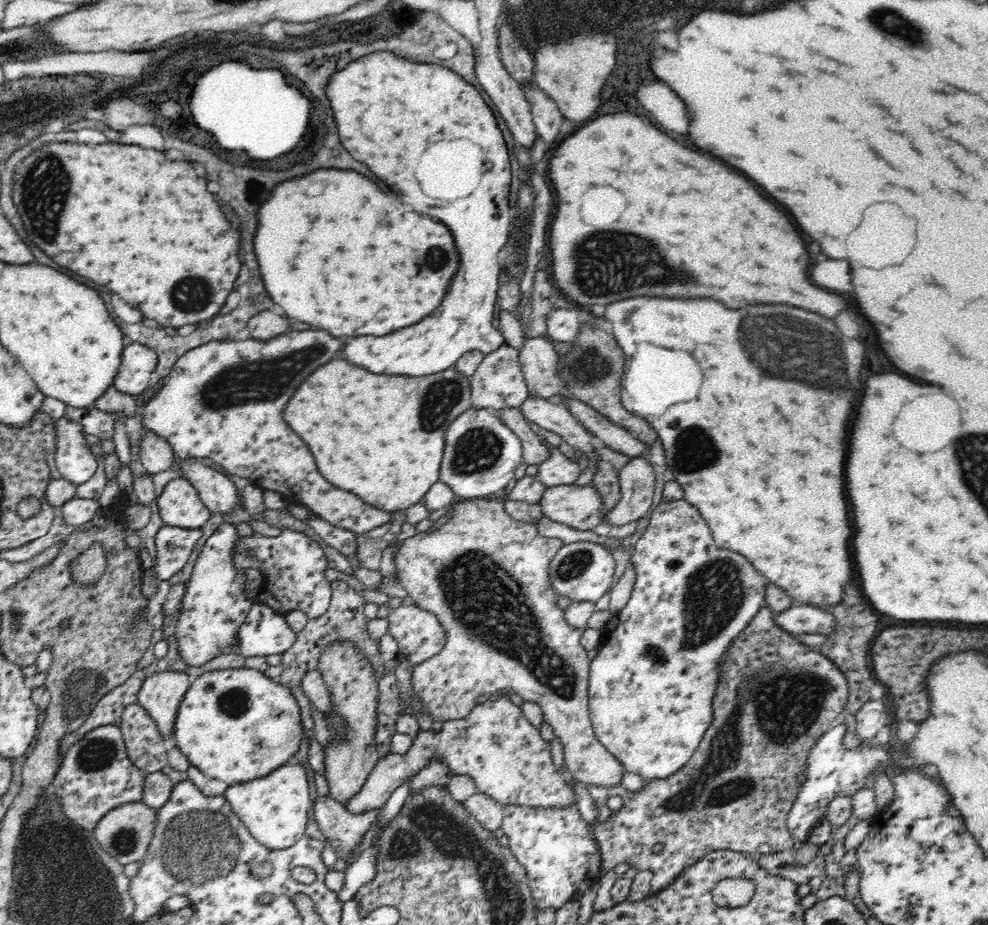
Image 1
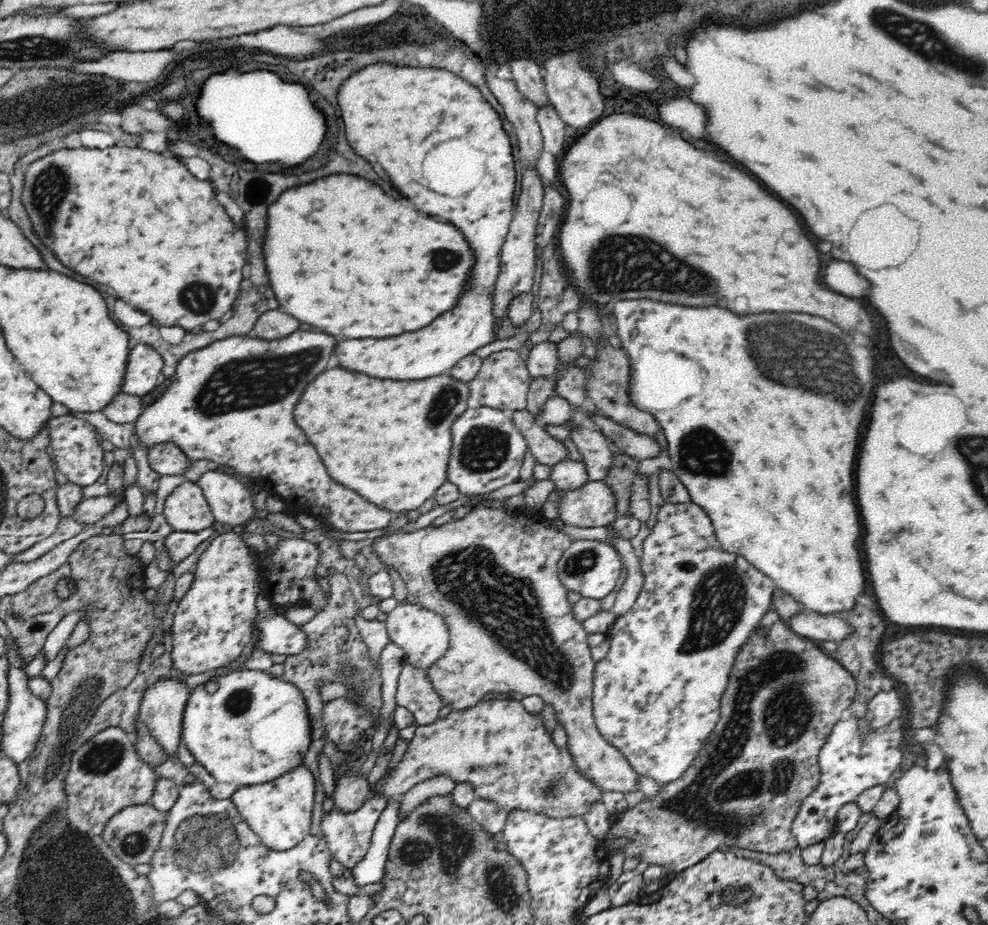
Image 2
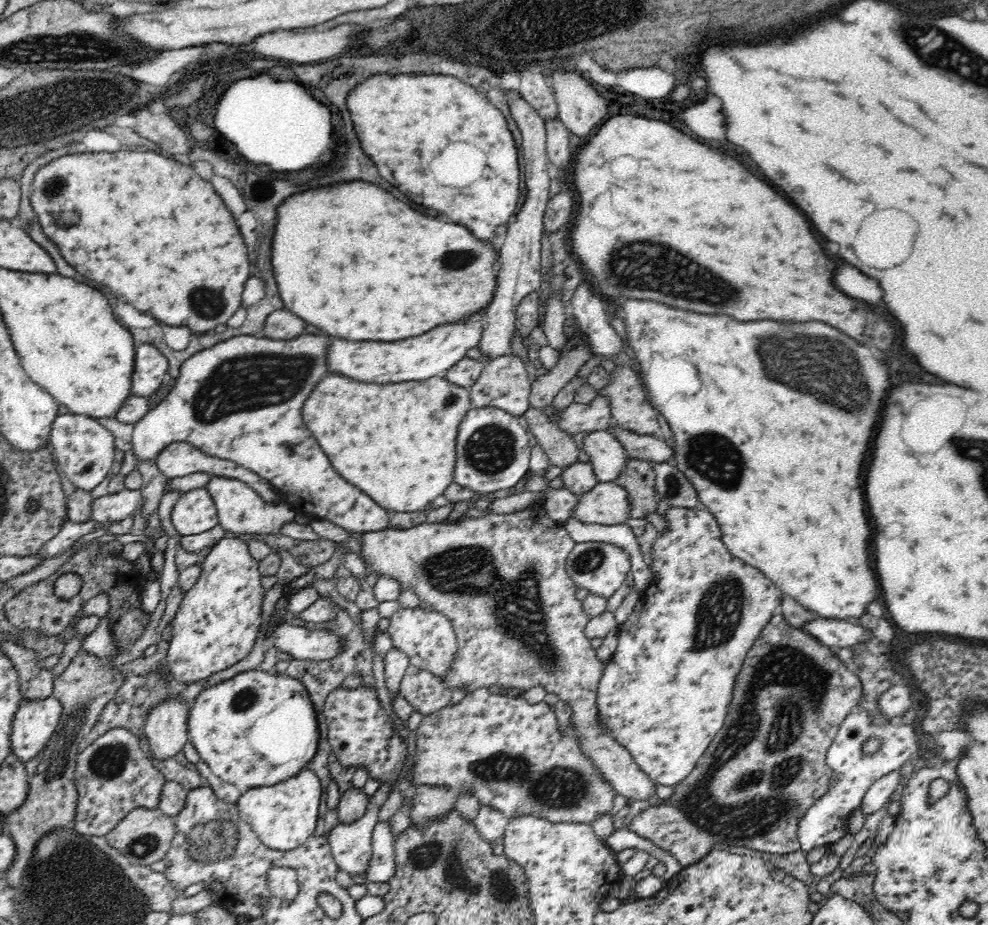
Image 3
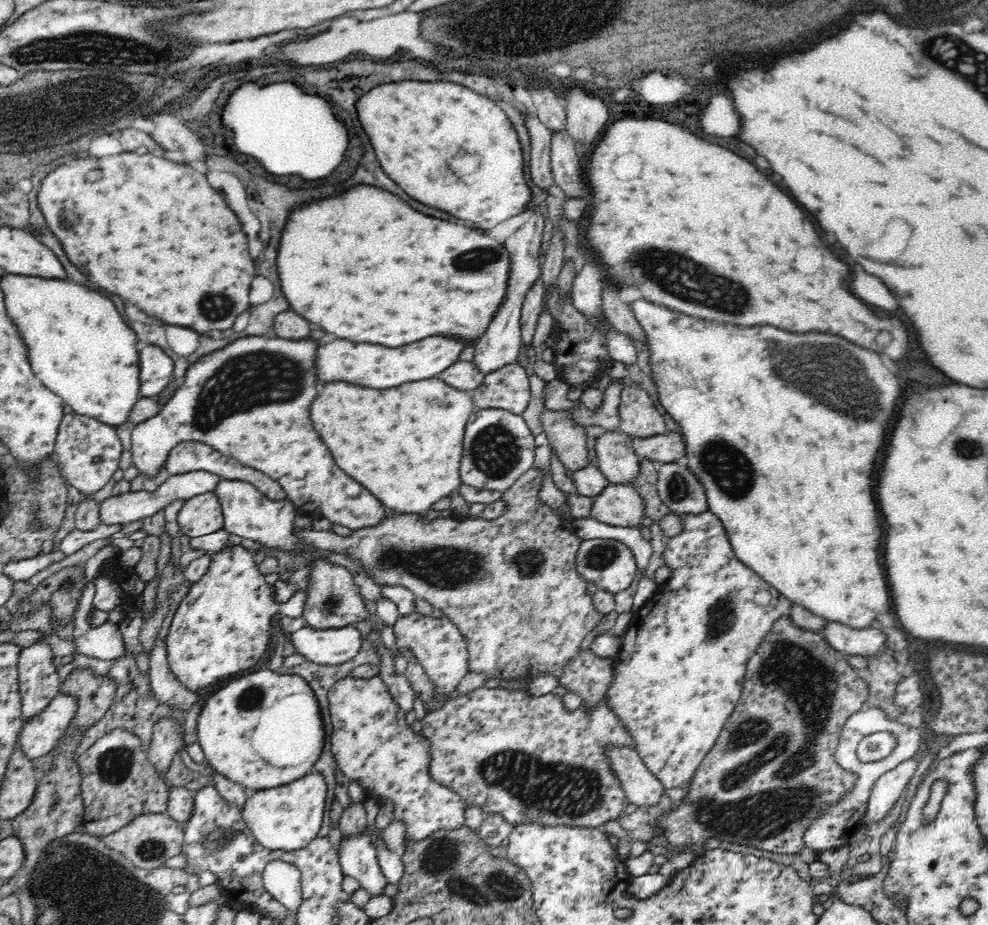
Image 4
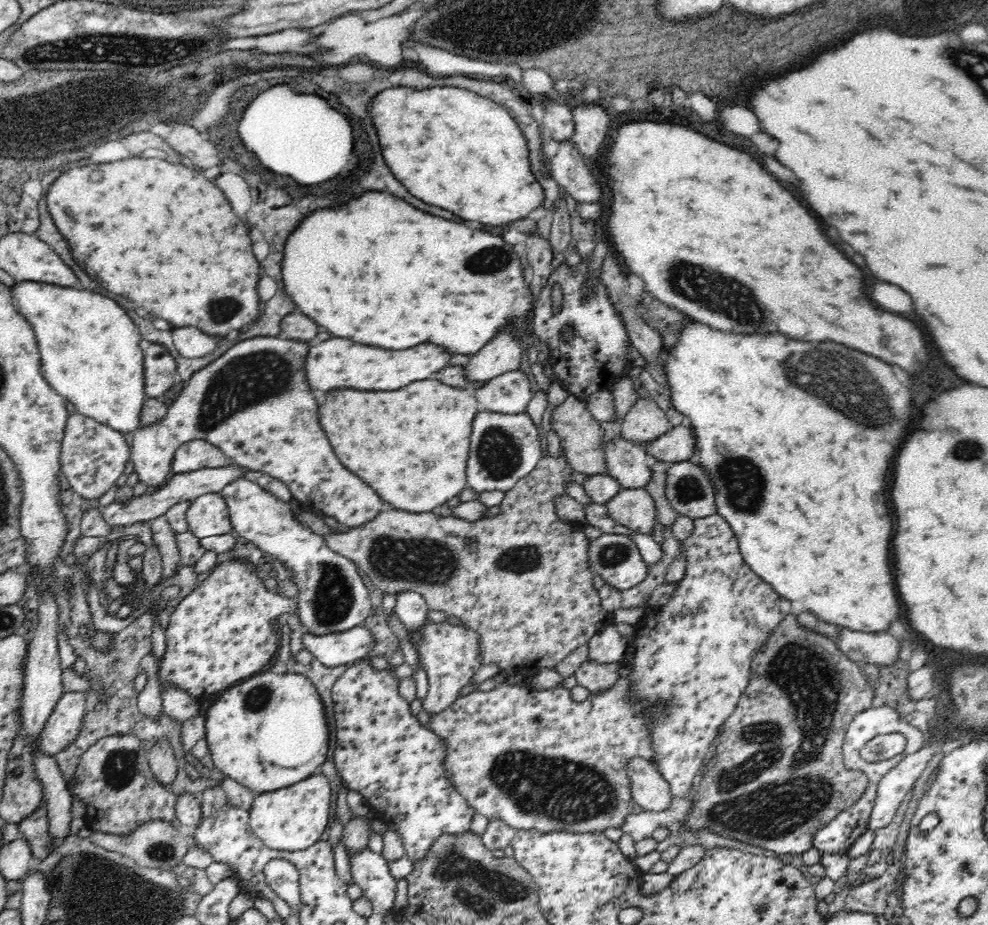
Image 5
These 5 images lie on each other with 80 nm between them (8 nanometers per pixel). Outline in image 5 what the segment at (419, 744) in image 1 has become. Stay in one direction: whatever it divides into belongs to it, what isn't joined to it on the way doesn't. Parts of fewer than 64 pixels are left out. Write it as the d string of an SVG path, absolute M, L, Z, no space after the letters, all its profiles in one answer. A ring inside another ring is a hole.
M620 677L618 682L608 690L600 691L595 695L590 695L580 703L574 703L570 699L570 691L563 687L540 690L534 688L522 688L522 686L508 685L501 683L490 691L474 690L465 696L458 697L448 708L442 712L430 713L426 727L432 733L442 738L446 744L446 756L444 756L444 775L452 781L454 789L462 794L469 807L489 819L497 818L514 829L530 830L535 828L540 832L550 832L550 830L564 830L568 832L594 832L594 830L604 831L606 828L618 828L624 824L624 818L630 813L630 779L624 769L624 764L632 756L641 756L646 760L652 761L651 738L648 736L648 729L644 725L644 719L640 717L640 703L630 701L628 693L628 679Z

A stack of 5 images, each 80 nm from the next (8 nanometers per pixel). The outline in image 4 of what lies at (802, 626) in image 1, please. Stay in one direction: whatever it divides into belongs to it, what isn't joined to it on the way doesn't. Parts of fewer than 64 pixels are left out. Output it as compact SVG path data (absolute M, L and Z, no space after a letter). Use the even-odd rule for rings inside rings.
M826 621L822 628L818 628L828 645L843 654L856 656L874 656L886 646L886 637L880 629L873 626L866 628L852 628L841 622Z

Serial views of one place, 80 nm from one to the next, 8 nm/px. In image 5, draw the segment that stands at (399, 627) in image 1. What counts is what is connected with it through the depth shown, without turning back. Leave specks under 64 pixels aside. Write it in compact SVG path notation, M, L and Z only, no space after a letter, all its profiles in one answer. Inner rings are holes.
M430 620L416 628L406 628L406 631L419 654L420 665L428 677L428 692L423 698L423 709L429 713L442 712L460 696L460 690L480 668L478 633L462 625L450 624L447 621L436 623Z

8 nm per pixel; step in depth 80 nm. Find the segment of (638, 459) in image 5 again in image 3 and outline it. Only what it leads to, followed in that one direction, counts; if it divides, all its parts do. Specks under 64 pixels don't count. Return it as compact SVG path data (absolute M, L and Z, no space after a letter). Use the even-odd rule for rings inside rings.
M610 431L585 432L580 443L599 482L614 481L625 470L630 456Z

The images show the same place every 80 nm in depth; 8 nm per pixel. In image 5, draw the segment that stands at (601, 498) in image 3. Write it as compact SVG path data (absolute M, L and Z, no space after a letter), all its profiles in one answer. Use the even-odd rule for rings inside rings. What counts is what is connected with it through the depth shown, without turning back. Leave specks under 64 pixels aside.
M623 488L604 505L606 515L614 523L634 533L650 535L656 515L654 500L644 488Z

